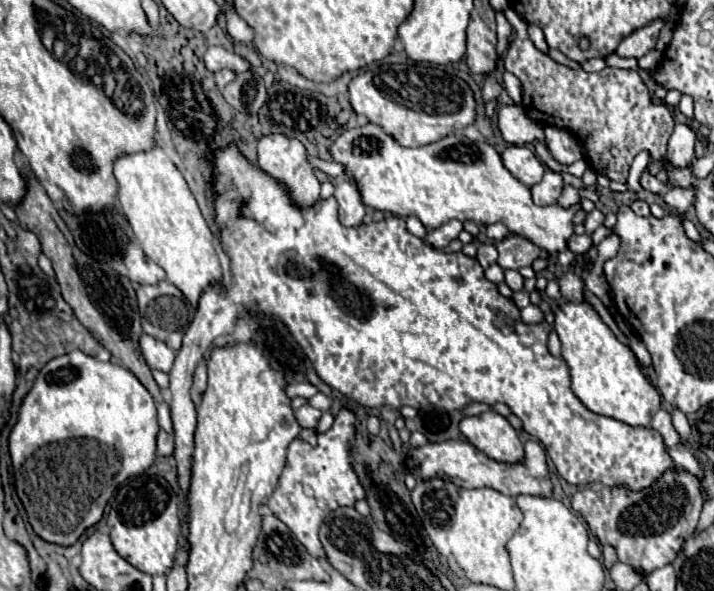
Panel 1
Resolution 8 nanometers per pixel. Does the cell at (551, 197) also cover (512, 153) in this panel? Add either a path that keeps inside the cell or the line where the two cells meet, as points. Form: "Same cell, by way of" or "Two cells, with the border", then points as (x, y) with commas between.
Two cells, with the border (530, 188), (533, 187), (533, 185), (539, 183), (539, 181), (542, 181), (543, 175), (546, 173), (547, 168)

